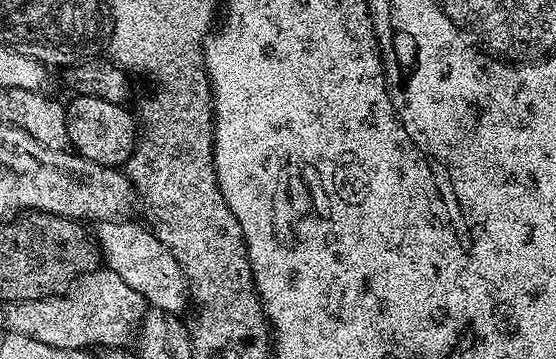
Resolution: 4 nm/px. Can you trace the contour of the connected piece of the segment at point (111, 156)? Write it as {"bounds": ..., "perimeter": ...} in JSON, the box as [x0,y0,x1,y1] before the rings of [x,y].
{"bounds":[66,95,138,169],"perimeter":[[[73,95],[72,101],[67,101],[66,130],[68,131],[68,143],[74,149],[77,156],[90,158],[90,162],[98,162],[107,168],[119,169],[127,165],[130,154],[136,148],[138,139],[138,120],[135,115],[132,116],[129,110],[122,104],[111,104],[97,96],[78,96]]]}

